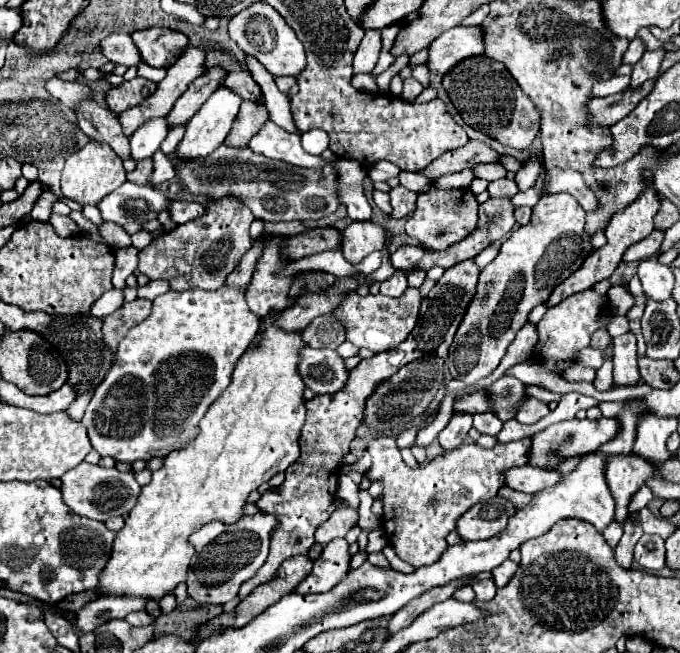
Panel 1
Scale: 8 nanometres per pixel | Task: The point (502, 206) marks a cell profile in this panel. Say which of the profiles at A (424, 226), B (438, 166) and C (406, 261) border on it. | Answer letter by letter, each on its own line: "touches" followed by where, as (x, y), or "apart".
A: touches (459, 240)
B: apart
C: touches (419, 260)

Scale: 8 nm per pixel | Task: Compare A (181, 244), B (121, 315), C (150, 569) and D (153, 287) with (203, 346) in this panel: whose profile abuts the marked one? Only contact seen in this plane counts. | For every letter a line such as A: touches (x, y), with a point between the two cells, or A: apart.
A: touches (198, 288)
B: touches (134, 327)
C: touches (221, 392)
D: touches (160, 294)

